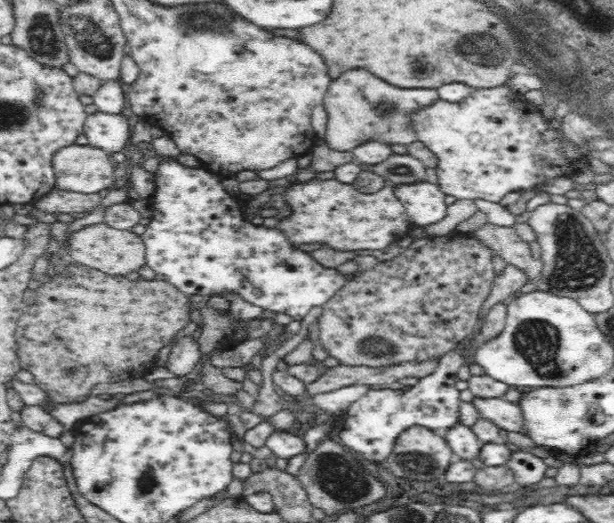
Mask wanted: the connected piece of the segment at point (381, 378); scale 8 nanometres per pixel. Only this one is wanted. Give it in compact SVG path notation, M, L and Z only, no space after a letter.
M439 356L425 360L403 360L387 366L343 364L329 367L315 382L307 384L309 396L332 392L351 385L367 385L370 388L388 386L400 378L423 378L432 373L439 364Z

